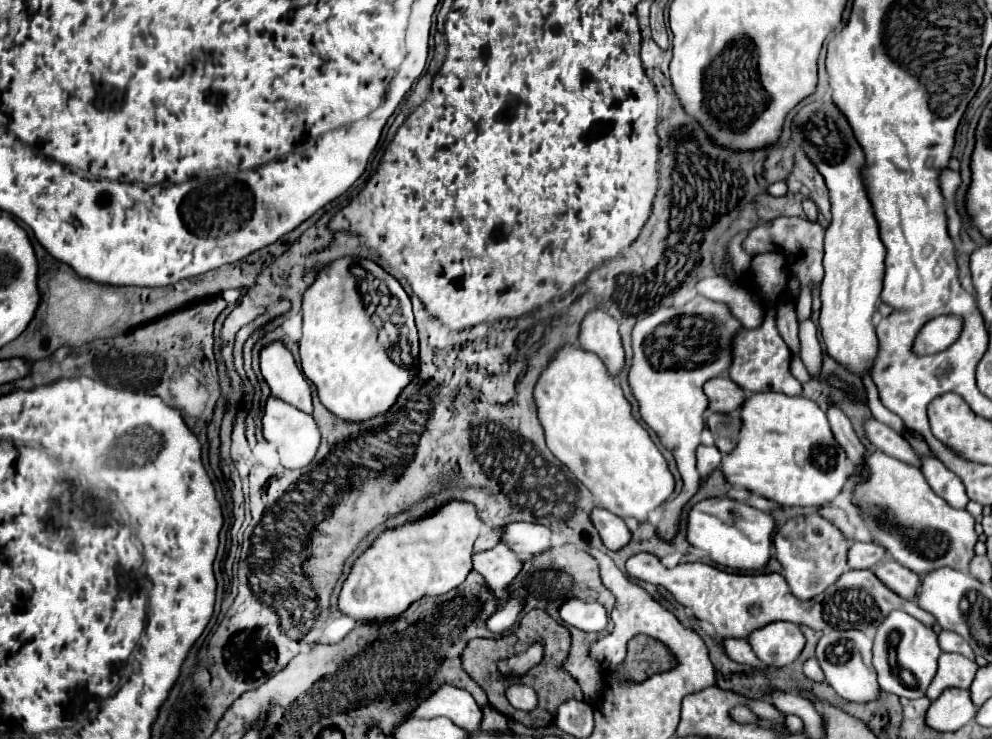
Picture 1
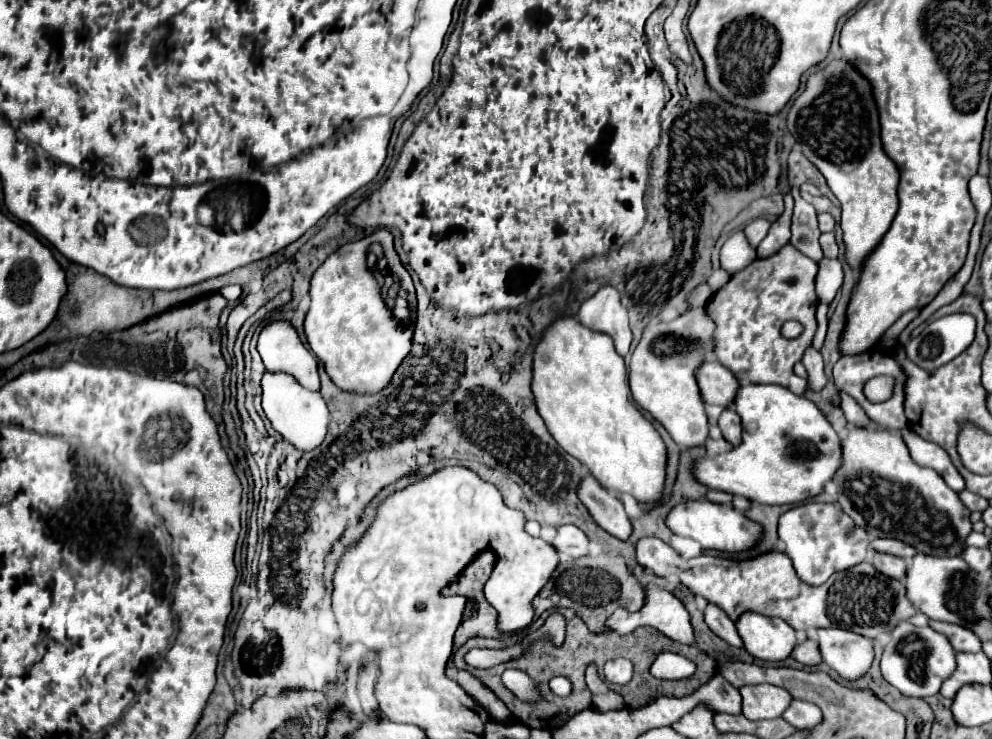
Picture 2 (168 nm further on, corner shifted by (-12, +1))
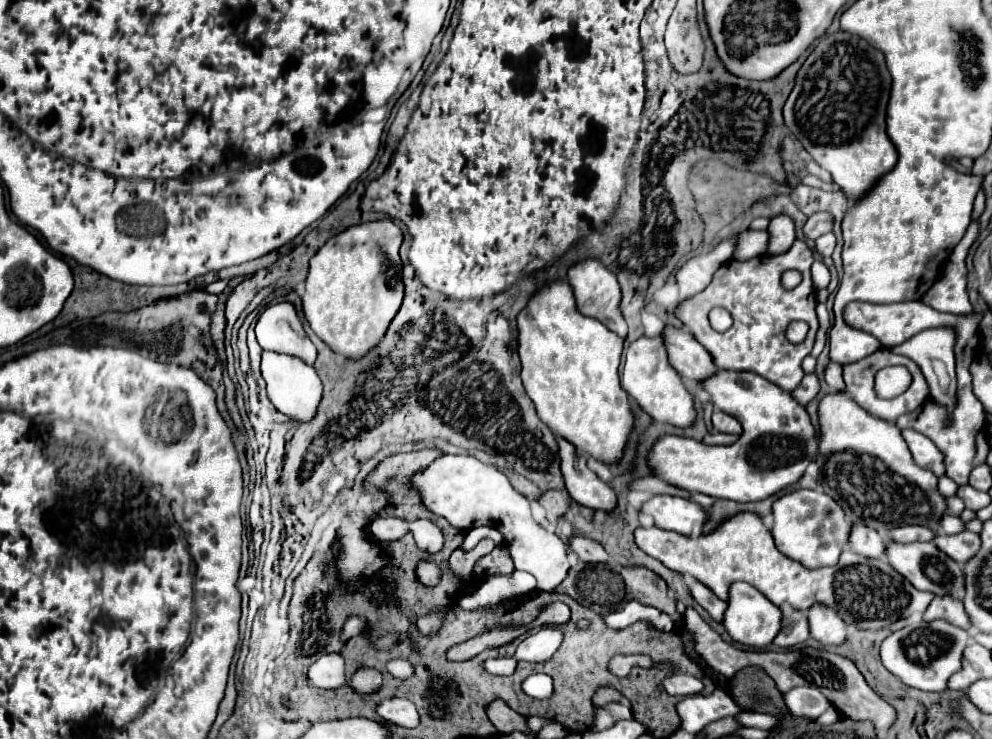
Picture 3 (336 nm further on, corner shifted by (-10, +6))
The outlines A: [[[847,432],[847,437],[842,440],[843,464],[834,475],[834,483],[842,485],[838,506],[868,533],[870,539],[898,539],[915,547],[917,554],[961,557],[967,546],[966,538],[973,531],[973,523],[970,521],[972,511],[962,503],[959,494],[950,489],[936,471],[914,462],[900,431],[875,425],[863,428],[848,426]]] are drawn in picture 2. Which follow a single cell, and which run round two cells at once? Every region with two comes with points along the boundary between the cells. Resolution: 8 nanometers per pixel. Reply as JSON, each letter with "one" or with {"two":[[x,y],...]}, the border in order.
{"A":"one"}

